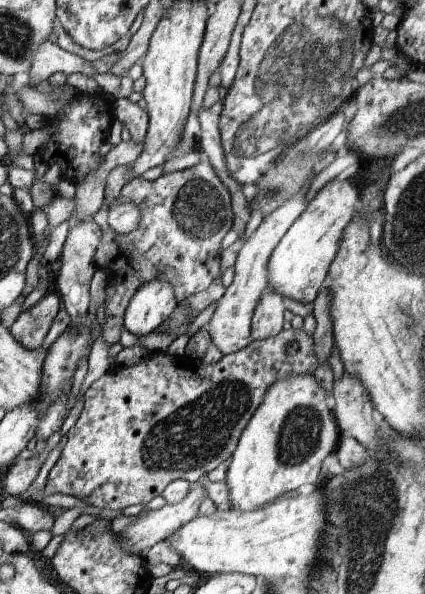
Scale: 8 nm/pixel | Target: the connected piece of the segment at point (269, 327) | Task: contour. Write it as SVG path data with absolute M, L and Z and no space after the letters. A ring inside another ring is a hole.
M266 290L254 308L251 319L252 340L266 339L283 330L284 301L278 292Z

